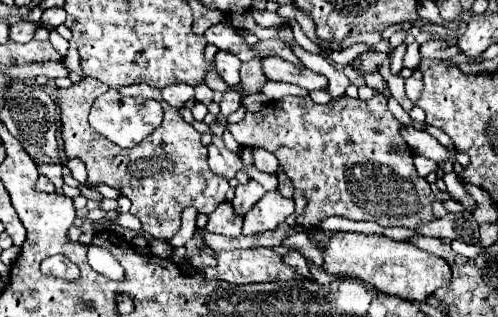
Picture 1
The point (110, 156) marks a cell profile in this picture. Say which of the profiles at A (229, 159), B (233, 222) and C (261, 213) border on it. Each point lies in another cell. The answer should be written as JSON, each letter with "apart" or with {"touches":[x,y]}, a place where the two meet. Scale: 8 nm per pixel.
{"A":{"touches":[211,168]},"B":{"touches":[217,206]},"C":"apart"}

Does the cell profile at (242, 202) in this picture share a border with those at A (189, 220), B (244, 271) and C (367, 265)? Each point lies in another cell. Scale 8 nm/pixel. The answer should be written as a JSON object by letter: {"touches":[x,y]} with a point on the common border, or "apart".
{"A":"apart","B":"apart","C":"apart"}

